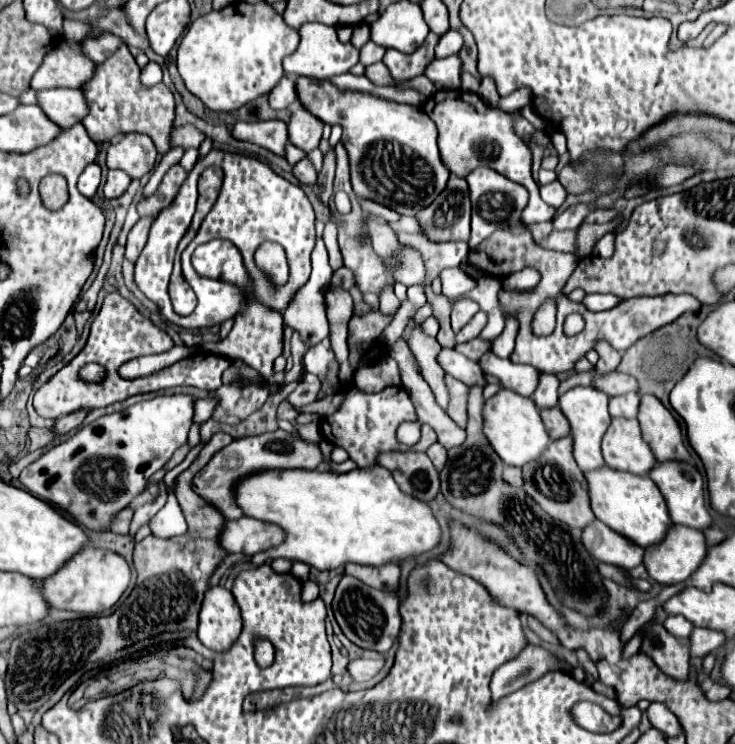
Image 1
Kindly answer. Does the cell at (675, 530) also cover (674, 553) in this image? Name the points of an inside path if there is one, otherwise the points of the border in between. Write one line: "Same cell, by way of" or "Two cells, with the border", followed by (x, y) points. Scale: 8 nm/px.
Same cell, by way of (674, 542)

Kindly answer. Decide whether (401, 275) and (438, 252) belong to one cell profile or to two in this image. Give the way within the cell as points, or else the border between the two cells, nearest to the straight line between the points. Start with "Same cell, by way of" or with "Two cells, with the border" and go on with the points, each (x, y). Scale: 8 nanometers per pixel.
Two cells, with the border (404, 245), (412, 246), (414, 249), (417, 249), (417, 252), (420, 252), (420, 255), (424, 260), (424, 265), (426, 268), (424, 282)

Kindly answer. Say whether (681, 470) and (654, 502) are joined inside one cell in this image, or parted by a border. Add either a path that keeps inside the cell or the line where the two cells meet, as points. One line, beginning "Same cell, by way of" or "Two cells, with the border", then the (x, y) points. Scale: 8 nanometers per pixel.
Two cells, with the border (649, 474), (650, 479), (656, 483), (666, 500), (668, 515), (672, 520), (672, 524)

